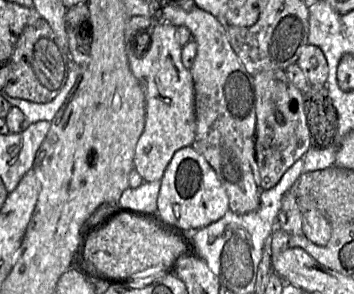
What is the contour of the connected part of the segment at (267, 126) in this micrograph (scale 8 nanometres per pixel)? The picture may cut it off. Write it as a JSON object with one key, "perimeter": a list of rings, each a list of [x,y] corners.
{"perimeter":[[[284,70],[261,71],[253,76],[255,87],[255,156],[263,190],[270,190],[286,171],[311,148],[304,96],[286,76]]]}

